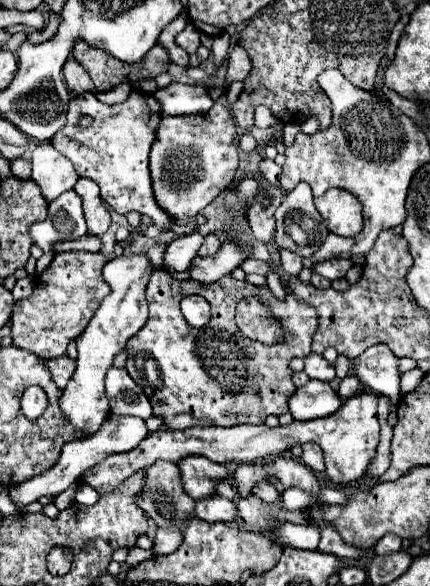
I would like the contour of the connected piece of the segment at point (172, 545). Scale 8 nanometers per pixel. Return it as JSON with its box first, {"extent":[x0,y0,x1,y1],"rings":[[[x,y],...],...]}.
{"extent":[151,529,181,555],"rings":[[[157,529],[151,551],[153,551],[153,555],[167,555],[177,549],[179,541],[181,541],[179,529]]]}

